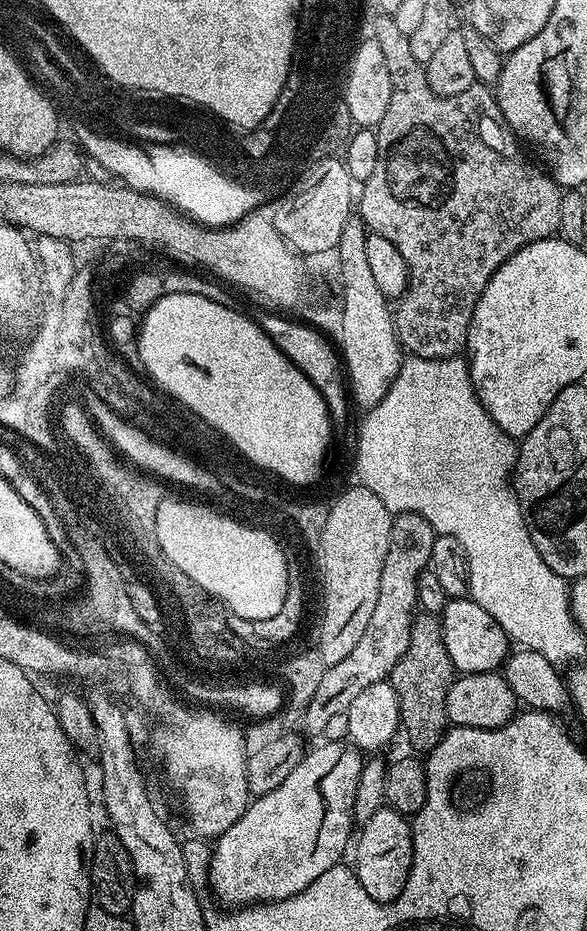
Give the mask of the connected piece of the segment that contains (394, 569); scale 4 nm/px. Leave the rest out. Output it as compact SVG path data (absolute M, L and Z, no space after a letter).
M401 512L393 519L390 530L390 546L386 554L386 562L382 562L382 582L378 586L378 602L374 605L374 614L370 617L370 623L366 626L362 639L354 645L354 650L350 650L350 654L346 654L346 658L342 658L342 662L325 667L318 690L310 698L310 706L304 711L302 728L305 728L310 735L319 737L326 728L326 722L334 714L347 712L350 702L354 702L354 698L358 698L358 694L362 694L362 690L366 690L366 686L379 680L388 680L394 666L398 666L398 658L402 658L402 654L406 654L406 646L410 646L410 630L414 613L418 608L416 598L418 578L432 564L432 551L437 535L438 533L430 526L430 522L426 522L426 518L413 512Z

